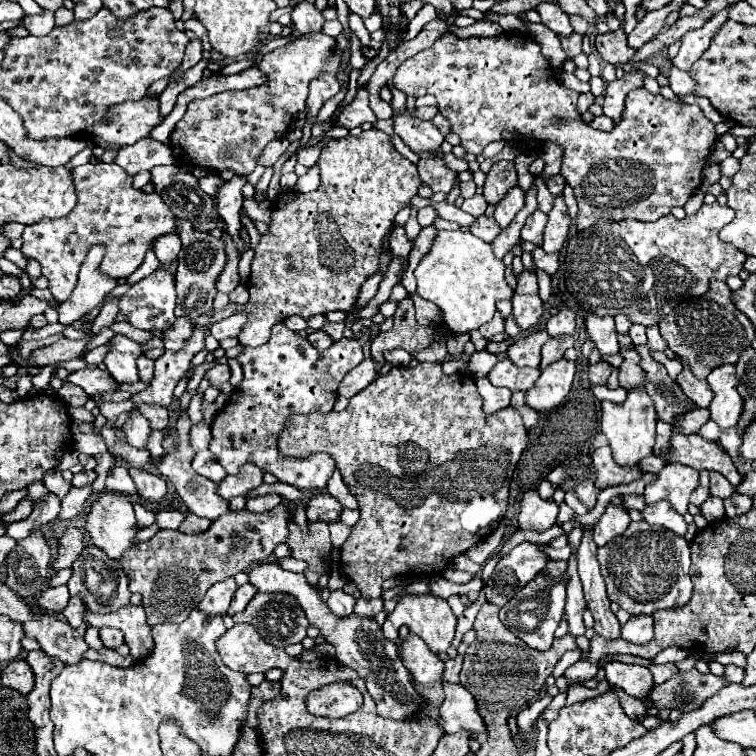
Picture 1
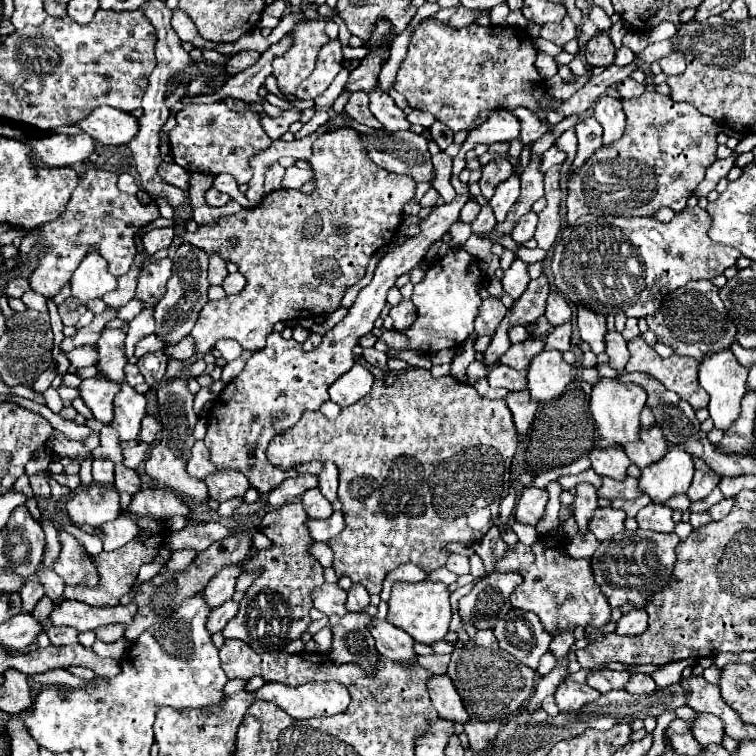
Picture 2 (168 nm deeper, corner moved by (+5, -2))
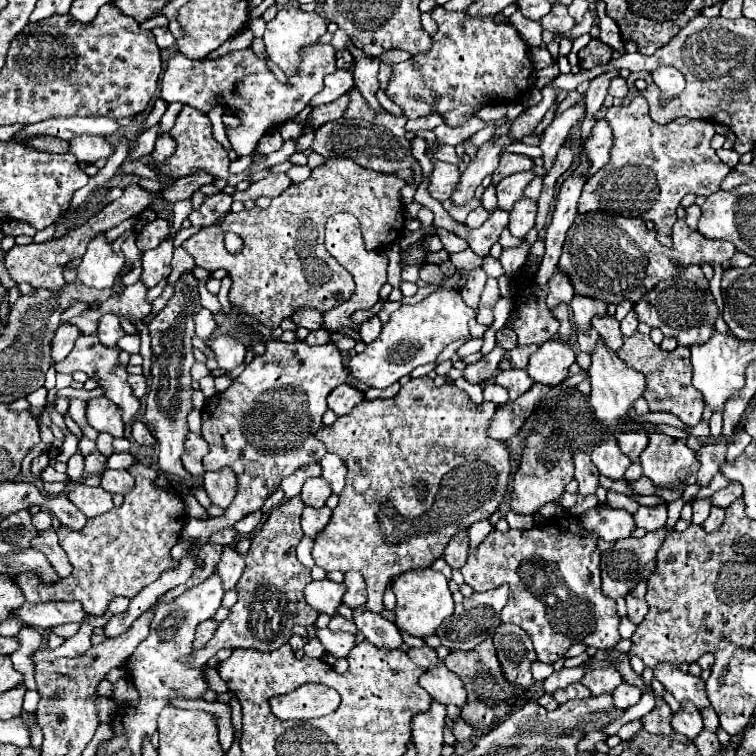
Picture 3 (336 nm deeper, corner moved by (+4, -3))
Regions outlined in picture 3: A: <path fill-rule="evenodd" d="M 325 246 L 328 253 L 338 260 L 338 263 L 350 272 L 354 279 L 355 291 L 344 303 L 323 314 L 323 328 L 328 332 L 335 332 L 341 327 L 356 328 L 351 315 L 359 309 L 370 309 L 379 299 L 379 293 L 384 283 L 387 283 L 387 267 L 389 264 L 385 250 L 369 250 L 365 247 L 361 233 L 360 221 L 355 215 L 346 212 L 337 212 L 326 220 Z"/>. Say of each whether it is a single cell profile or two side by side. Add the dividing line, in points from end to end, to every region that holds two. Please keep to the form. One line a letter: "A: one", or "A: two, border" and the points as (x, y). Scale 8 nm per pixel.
A: one

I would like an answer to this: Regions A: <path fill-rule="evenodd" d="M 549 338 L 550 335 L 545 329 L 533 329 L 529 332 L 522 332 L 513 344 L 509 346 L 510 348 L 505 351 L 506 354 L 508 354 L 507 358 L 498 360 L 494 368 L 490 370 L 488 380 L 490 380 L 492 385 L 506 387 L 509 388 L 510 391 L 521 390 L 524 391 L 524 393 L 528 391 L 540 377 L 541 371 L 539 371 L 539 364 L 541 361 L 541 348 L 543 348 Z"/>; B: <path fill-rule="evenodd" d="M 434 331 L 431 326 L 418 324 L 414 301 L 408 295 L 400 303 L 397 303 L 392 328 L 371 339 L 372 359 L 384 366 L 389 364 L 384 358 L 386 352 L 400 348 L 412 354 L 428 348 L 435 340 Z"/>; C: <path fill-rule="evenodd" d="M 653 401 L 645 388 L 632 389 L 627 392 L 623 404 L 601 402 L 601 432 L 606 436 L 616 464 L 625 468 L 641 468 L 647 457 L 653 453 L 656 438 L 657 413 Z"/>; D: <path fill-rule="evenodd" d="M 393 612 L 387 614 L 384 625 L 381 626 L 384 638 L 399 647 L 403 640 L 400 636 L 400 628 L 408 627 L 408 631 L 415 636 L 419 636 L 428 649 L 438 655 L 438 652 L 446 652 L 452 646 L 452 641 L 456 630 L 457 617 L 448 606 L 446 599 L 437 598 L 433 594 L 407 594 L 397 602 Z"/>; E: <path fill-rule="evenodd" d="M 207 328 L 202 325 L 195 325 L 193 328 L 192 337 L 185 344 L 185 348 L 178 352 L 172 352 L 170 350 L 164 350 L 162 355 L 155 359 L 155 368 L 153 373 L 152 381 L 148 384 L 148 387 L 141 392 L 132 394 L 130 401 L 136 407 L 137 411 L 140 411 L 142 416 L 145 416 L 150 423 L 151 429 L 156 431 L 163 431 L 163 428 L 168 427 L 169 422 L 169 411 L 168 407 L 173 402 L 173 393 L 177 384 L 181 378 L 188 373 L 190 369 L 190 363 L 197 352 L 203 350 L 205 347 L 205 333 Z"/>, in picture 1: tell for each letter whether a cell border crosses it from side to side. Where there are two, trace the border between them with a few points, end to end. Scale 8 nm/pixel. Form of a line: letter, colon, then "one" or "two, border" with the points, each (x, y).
A: two, border (507, 358), (517, 365), (538, 369)
B: one
C: one
D: one
E: two, border (136, 408), (141, 403), (149, 403), (162, 405), (166, 409)

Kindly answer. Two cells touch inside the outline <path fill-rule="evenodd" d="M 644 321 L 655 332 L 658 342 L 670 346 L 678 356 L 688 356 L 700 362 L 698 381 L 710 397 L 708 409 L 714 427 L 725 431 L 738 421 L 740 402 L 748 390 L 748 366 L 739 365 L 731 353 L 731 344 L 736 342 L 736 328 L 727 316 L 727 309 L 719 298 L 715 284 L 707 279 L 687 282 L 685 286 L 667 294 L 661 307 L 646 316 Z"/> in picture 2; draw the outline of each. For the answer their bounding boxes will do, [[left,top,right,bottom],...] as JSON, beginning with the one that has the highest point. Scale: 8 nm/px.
[[644,280,736,362],[698,349,748,431]]

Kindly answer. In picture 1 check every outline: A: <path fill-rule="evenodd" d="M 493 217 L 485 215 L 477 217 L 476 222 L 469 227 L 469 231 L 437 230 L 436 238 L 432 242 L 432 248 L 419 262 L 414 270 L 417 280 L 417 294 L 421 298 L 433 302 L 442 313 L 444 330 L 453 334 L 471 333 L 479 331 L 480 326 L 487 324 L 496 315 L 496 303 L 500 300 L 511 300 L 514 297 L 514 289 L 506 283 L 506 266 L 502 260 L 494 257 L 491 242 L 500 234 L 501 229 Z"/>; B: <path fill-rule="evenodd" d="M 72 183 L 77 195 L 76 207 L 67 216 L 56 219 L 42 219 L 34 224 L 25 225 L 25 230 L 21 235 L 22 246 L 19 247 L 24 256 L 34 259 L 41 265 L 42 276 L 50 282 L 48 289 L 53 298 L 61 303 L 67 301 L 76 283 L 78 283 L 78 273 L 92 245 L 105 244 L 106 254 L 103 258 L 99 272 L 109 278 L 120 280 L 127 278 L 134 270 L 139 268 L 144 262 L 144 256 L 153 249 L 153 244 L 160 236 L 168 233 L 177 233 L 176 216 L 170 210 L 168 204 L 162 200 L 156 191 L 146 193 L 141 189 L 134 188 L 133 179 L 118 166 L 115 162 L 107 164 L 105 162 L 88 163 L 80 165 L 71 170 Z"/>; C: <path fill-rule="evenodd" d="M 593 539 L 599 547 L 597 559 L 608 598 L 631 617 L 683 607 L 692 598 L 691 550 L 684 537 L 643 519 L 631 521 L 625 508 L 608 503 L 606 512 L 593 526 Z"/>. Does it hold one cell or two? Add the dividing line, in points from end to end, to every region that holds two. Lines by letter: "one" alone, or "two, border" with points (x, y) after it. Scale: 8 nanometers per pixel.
A: two, border (469, 231), (480, 238), (490, 243)
B: one
C: two, border (630, 520), (626, 529), (621, 534), (599, 547)

